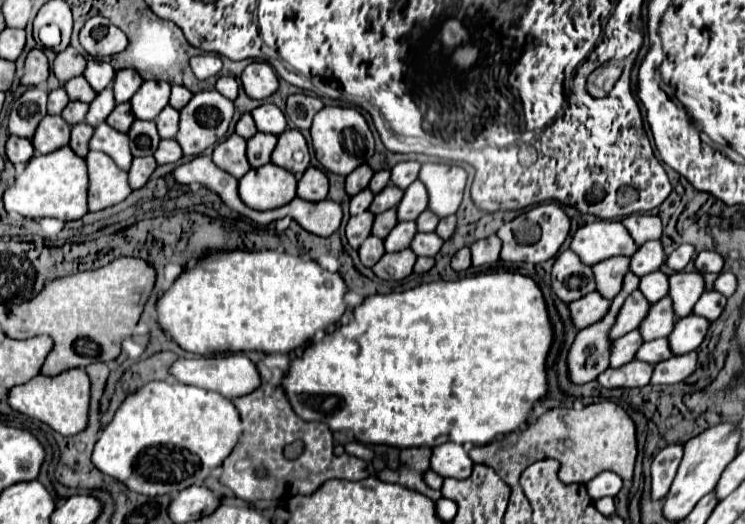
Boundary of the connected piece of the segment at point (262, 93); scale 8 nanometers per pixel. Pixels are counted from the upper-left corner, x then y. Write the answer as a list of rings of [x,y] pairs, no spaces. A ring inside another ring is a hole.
[[[255,61],[243,69],[241,87],[251,99],[267,99],[277,91],[277,73],[269,63]]]

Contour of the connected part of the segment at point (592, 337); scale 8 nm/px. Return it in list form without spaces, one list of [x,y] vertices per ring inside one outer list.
[[[627,273],[625,279],[623,279],[623,287],[621,287],[619,295],[615,295],[615,297],[611,299],[611,307],[609,307],[607,315],[605,315],[599,323],[593,323],[591,327],[581,329],[581,331],[575,335],[575,339],[573,339],[571,347],[569,347],[569,353],[567,353],[567,375],[569,375],[569,381],[571,381],[571,383],[575,383],[575,385],[589,383],[589,381],[593,381],[599,373],[603,373],[603,371],[609,367],[609,345],[611,345],[611,341],[607,339],[607,331],[609,331],[611,325],[615,323],[615,317],[617,317],[619,307],[623,305],[623,299],[625,299],[633,289],[637,289],[637,285],[639,285],[639,277],[633,275],[633,273]]]

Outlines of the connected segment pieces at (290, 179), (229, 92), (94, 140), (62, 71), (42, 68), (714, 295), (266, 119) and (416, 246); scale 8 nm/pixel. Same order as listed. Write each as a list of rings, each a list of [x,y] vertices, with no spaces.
[[[267,163],[257,169],[249,169],[239,179],[239,197],[243,203],[257,211],[277,209],[287,205],[295,197],[297,179],[287,169]]]
[[[219,77],[217,83],[215,83],[215,89],[225,95],[227,99],[235,99],[237,97],[237,91],[239,91],[239,81],[233,79],[233,77]]]
[[[99,123],[99,127],[95,127],[95,135],[91,137],[89,149],[107,153],[111,159],[115,159],[115,165],[123,171],[129,169],[133,159],[129,151],[129,137],[125,133],[115,131],[107,123]]]
[[[71,45],[65,51],[57,53],[53,61],[53,73],[59,79],[59,83],[65,83],[75,75],[81,75],[83,67],[85,67],[85,57],[81,57]]]
[[[39,47],[31,49],[25,57],[25,75],[21,77],[21,85],[39,85],[43,81],[47,81],[49,75],[49,63],[47,57],[43,55],[43,51]]]
[[[705,291],[705,293],[699,297],[699,301],[695,303],[693,313],[695,313],[695,315],[701,315],[701,317],[705,317],[705,319],[709,319],[709,321],[715,321],[715,319],[721,315],[721,311],[723,311],[725,301],[727,301],[727,299],[725,299],[721,293],[717,293],[717,291]]]
[[[263,103],[259,105],[257,109],[251,111],[251,117],[255,121],[255,127],[257,131],[261,133],[273,133],[273,135],[279,135],[285,131],[287,127],[287,121],[285,121],[285,115],[281,113],[281,109],[273,103]]]
[[[417,233],[415,239],[411,241],[413,253],[425,255],[425,257],[435,257],[441,245],[443,245],[443,239],[439,239],[435,233]]]

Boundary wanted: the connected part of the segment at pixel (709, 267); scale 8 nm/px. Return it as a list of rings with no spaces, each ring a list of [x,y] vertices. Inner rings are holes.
[[[699,251],[693,259],[693,265],[699,273],[719,273],[723,267],[723,257],[715,251]]]

